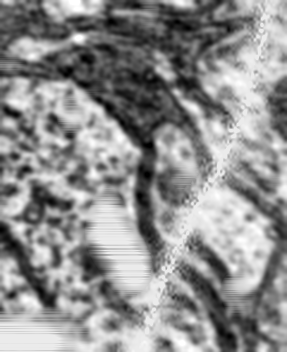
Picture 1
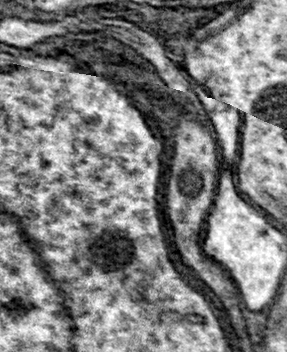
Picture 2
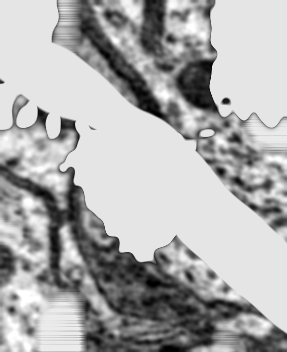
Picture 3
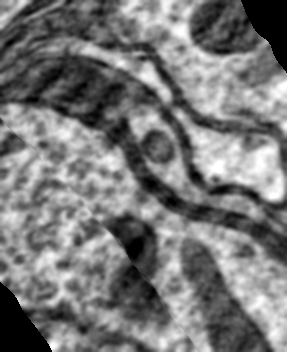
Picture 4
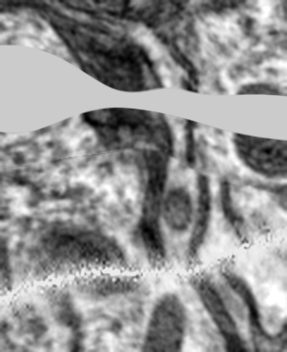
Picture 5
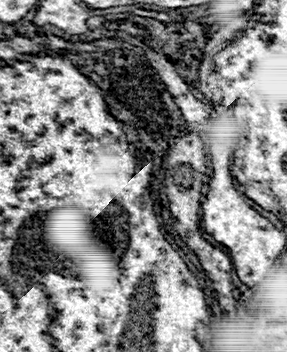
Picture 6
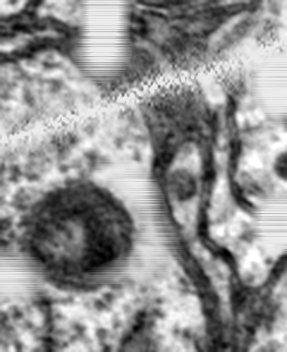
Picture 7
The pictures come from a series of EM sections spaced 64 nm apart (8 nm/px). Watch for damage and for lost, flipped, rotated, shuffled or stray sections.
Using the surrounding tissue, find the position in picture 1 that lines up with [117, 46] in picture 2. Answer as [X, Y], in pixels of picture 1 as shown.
[128, 61]

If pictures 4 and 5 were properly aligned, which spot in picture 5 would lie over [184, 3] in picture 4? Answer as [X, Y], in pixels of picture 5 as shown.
[249, 73]

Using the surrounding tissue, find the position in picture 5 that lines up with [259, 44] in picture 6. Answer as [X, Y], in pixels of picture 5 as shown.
[238, 27]

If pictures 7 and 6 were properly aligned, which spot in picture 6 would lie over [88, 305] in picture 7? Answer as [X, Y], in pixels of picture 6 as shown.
[88, 298]

